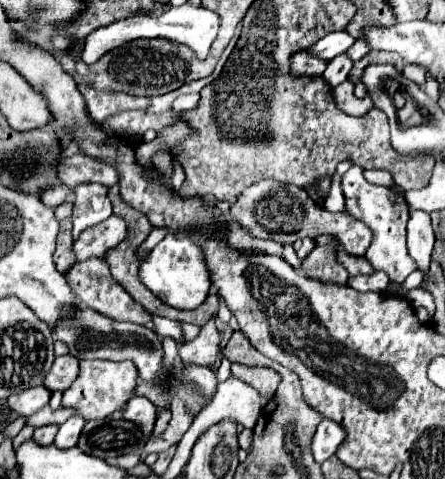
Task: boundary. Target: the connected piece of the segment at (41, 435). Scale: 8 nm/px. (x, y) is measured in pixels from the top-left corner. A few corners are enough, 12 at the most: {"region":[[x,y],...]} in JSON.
{"region":[[58,425],[38,427],[34,441],[38,445],[52,445]]}

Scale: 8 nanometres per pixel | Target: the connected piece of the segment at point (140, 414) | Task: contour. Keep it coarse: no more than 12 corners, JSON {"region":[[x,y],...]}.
{"region":[[132,397],[104,421],[88,421],[78,447],[100,459],[136,453],[158,409]]}

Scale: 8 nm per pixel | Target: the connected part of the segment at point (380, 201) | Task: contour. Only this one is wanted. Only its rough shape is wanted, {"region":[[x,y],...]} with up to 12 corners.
{"region":[[342,175],[346,211],[374,233],[364,257],[402,283],[416,263],[406,249],[408,203],[368,183]]}

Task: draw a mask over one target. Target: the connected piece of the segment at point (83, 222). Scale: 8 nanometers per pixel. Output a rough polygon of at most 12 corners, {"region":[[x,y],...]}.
{"region":[[102,185],[74,189],[72,237],[112,215]]}

